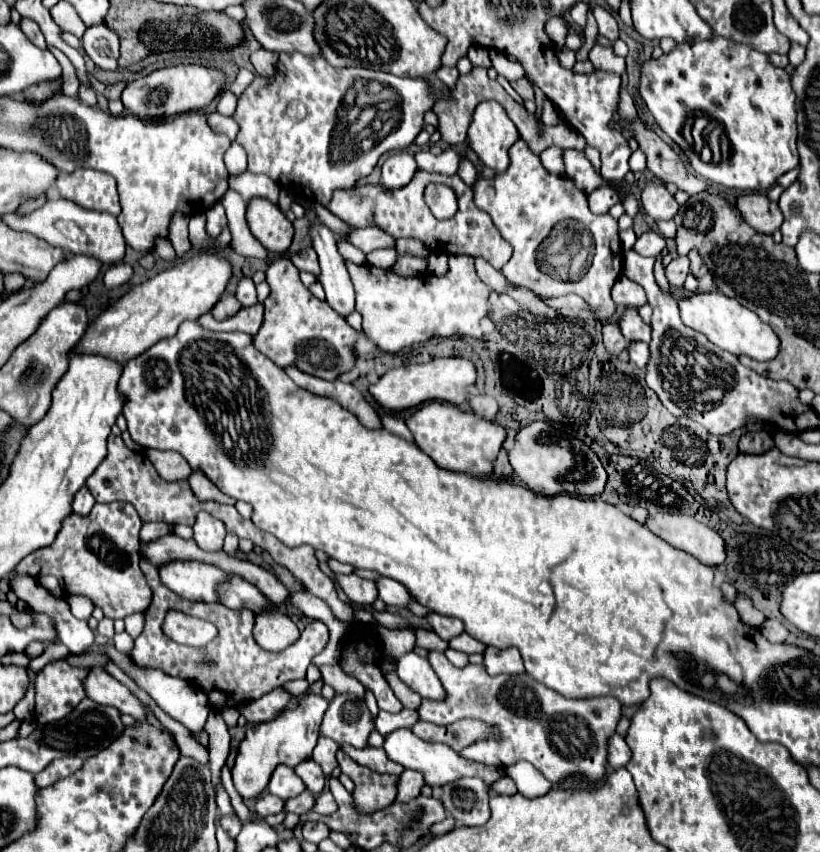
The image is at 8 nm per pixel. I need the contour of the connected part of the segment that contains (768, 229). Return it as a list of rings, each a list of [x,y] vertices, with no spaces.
[[[744,194],[736,202],[742,218],[758,234],[772,236],[782,226],[782,212],[776,202],[770,202],[764,194]]]

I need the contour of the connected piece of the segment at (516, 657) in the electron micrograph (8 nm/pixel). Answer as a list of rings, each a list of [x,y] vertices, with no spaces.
[[[486,648],[484,652],[484,666],[488,670],[490,676],[498,676],[498,674],[520,674],[524,672],[524,664],[522,664],[522,656],[516,648]]]

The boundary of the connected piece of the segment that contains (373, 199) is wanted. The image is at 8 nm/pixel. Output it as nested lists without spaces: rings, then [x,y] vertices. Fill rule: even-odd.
[[[418,170],[412,178],[412,182],[398,190],[386,190],[382,184],[364,184],[364,186],[352,186],[352,188],[340,188],[334,190],[328,206],[334,216],[350,224],[352,228],[368,228],[378,226],[384,232],[388,232],[394,238],[418,238],[422,240],[432,252],[444,252],[444,254],[468,254],[472,258],[484,258],[490,262],[496,270],[500,270],[512,256],[512,246],[500,236],[496,226],[492,224],[490,216],[474,206],[472,202],[472,188],[466,186],[458,174],[446,176],[446,174],[428,174],[424,170]],[[428,182],[442,182],[450,186],[454,192],[460,192],[460,208],[454,218],[450,220],[436,220],[432,212],[428,210],[422,192]]]

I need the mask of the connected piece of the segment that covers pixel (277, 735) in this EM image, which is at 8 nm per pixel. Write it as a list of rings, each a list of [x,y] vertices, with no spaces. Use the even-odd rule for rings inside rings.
[[[308,694],[306,698],[300,700],[300,704],[294,710],[278,714],[274,720],[254,724],[246,730],[246,738],[240,742],[238,756],[232,766],[232,780],[234,780],[236,792],[244,800],[258,798],[266,790],[268,780],[278,764],[296,766],[312,756],[312,750],[320,734],[320,720],[326,708],[328,708],[328,700],[316,694]]]

